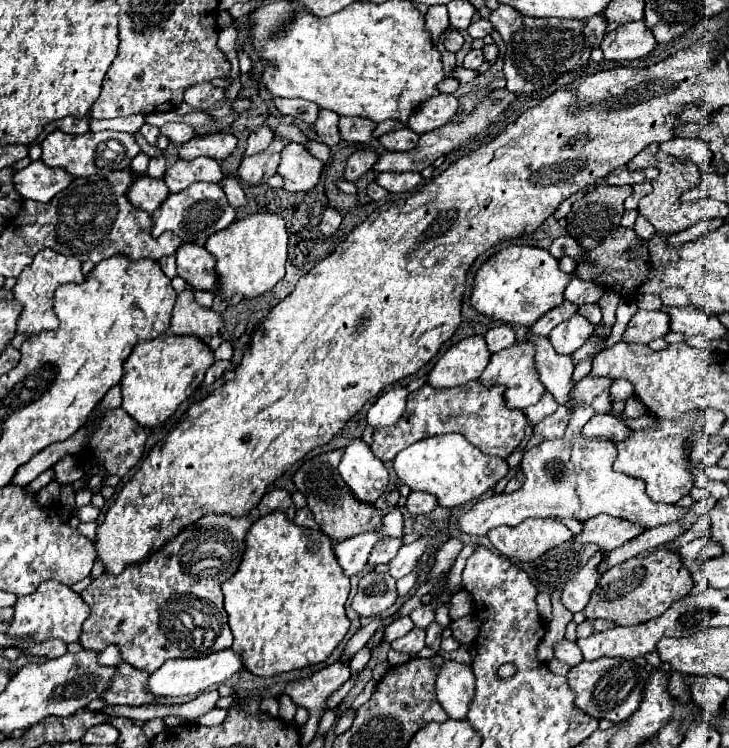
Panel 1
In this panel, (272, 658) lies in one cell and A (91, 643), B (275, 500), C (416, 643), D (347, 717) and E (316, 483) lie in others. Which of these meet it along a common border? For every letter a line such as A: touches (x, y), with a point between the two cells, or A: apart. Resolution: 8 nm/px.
A: touches (229, 579)
B: touches (281, 512)
C: apart
D: apart
E: touches (326, 535)

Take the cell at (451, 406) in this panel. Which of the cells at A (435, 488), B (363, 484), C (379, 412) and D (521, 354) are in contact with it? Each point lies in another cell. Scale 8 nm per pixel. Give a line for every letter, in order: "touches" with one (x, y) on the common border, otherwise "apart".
A: touches (449, 433)
B: touches (375, 455)
C: touches (398, 418)
D: touches (503, 395)

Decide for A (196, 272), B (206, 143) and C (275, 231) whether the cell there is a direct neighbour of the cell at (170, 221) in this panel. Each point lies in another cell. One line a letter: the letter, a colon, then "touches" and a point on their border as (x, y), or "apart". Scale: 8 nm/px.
A: touches (193, 243)
B: apart
C: touches (218, 231)

